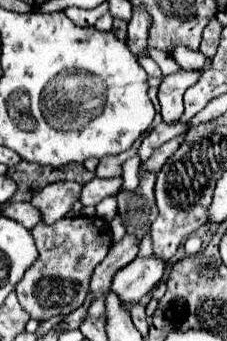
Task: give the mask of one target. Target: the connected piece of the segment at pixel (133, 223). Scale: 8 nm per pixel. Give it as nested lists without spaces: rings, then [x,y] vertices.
[[[145,172],[135,190],[121,188],[117,194],[119,216],[123,220],[123,226],[127,228],[129,234],[135,234],[139,240],[143,238],[145,232],[149,232],[157,216],[155,198],[153,198],[155,178],[157,178],[155,172]]]

